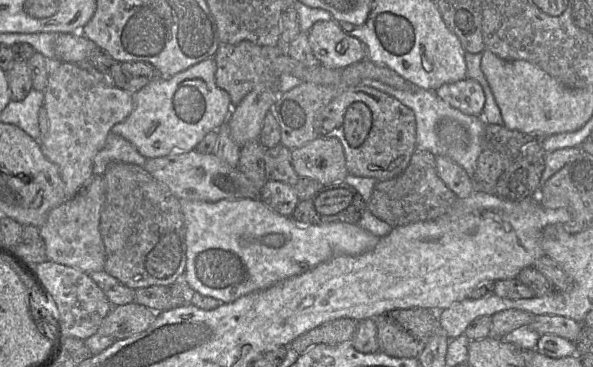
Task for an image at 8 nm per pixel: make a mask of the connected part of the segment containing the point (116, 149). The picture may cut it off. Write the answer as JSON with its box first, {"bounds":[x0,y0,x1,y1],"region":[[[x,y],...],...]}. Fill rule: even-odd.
{"bounds":[93,133,147,175],"region":[[[110,133],[104,147],[94,158],[93,175],[103,175],[112,163],[120,162],[144,167],[146,161],[147,159],[129,141]]]}

